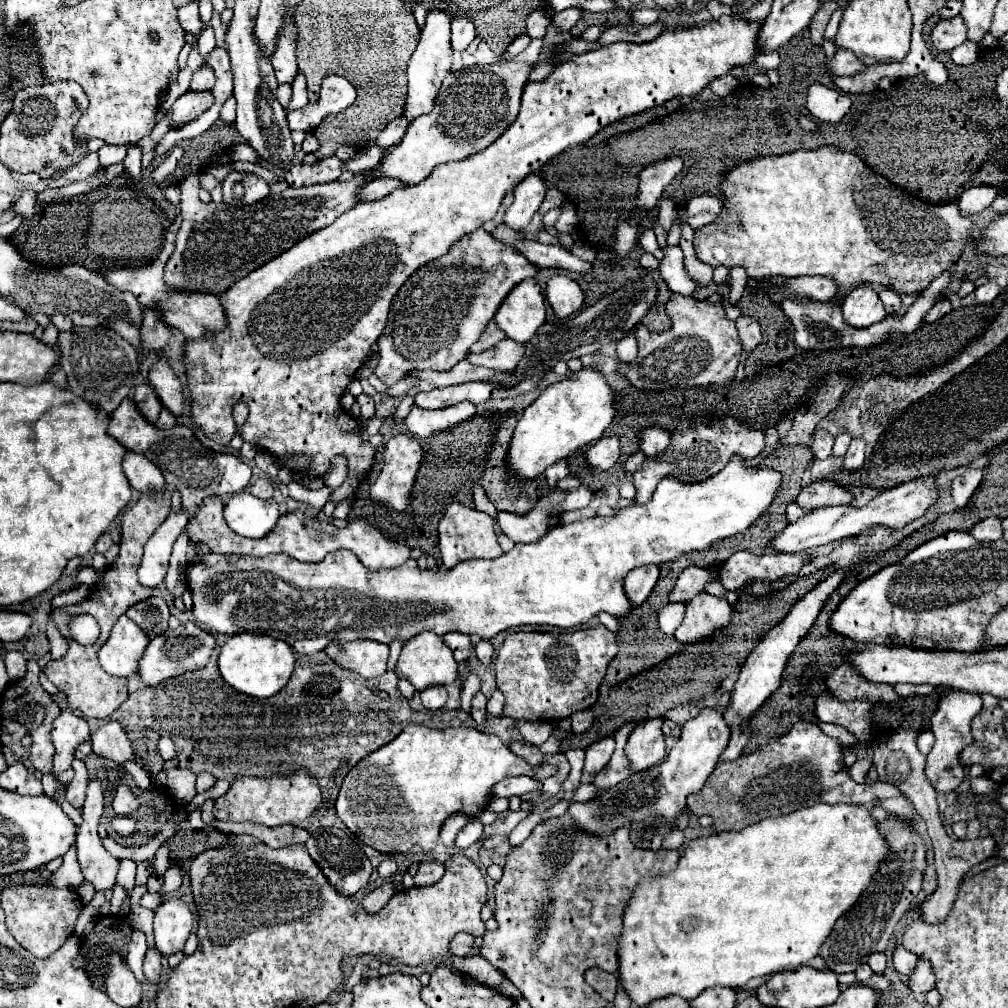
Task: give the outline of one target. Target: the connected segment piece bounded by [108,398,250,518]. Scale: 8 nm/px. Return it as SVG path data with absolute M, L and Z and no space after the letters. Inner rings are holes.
M128 398L110 414L108 434L114 440L118 440L124 448L144 454L152 464L156 464L162 470L166 482L182 494L182 506L190 512L190 518L196 514L196 508L200 506L200 500L204 500L204 496L230 496L242 492L250 484L248 464L240 462L232 454L214 454L212 450L204 448L194 438L194 432L186 426L158 430L148 420L144 420L144 416L140 416L138 408Z

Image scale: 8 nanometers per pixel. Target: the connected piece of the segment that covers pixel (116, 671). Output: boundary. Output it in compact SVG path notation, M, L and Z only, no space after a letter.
M122 616L98 652L100 666L112 676L138 674L138 660L144 656L148 642L148 634L140 626L132 624L128 616Z

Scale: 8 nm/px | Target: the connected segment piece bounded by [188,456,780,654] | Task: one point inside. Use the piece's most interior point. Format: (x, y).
(576, 571)

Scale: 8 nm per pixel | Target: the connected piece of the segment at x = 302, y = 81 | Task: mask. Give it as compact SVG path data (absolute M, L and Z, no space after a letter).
M302 74L296 76L292 84L292 100L290 100L290 110L302 108L308 104L308 92L306 92L306 78Z

